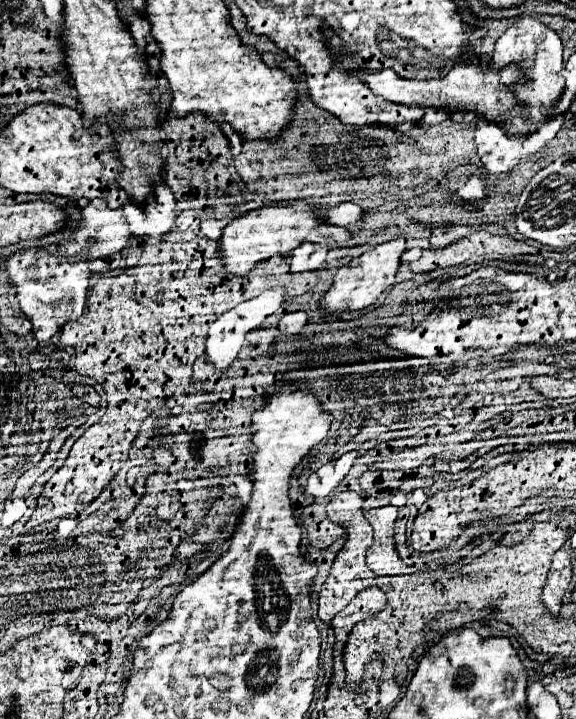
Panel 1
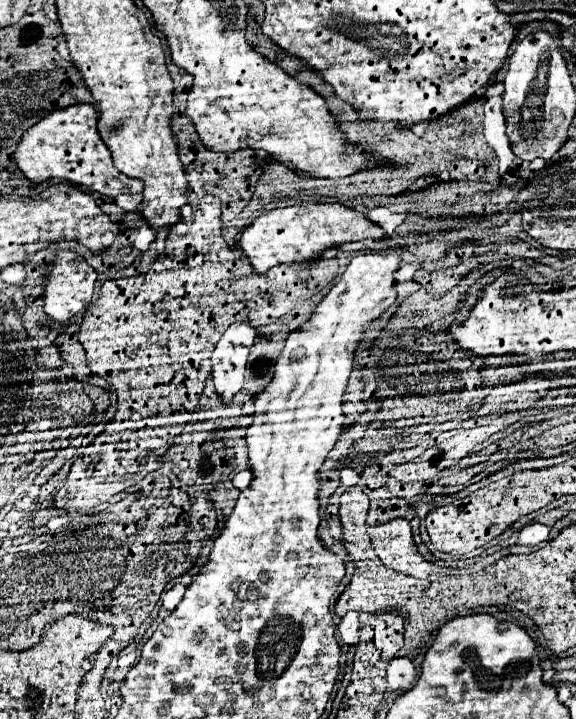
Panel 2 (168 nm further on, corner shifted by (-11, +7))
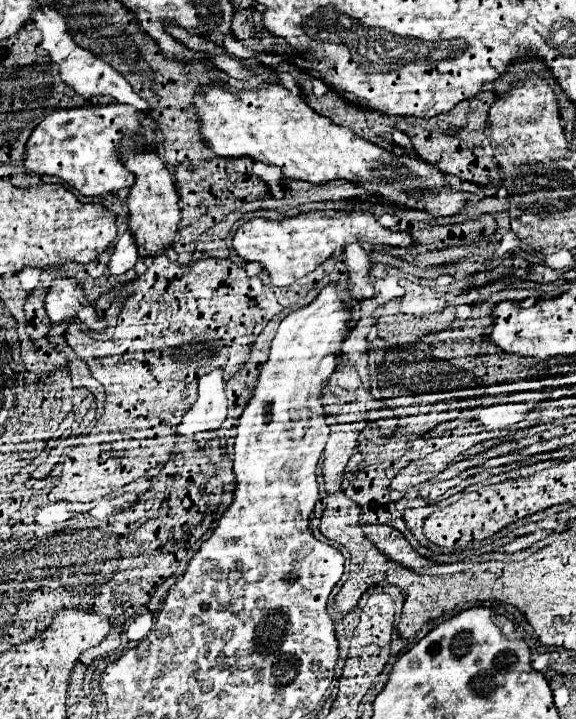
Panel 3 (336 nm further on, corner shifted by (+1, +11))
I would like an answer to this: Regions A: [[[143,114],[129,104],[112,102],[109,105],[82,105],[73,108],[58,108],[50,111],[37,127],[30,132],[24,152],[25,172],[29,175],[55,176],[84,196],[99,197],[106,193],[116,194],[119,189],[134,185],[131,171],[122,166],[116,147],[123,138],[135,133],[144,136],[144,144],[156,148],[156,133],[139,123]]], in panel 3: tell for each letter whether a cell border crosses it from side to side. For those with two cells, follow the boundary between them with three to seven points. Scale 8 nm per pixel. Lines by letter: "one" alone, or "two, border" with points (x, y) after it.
A: one

